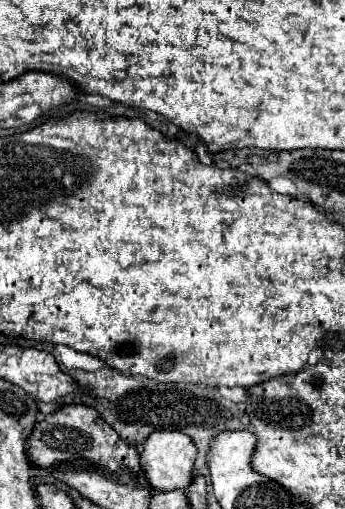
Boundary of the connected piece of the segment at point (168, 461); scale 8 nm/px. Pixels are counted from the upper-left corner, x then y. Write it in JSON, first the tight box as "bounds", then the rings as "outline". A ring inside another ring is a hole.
{"bounds":[138,431,196,491],"outline":[[[156,431],[142,447],[138,447],[140,463],[146,471],[150,485],[158,491],[172,491],[172,489],[188,489],[194,479],[194,461],[196,461],[196,445],[192,437],[180,431]]]}

